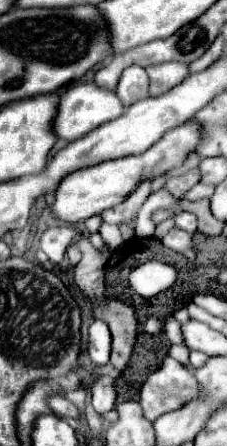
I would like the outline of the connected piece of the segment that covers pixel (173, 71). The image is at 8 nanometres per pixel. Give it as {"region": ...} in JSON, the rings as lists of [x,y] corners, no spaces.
{"region":[[[177,61],[147,67],[147,75],[149,75],[149,81],[151,81],[149,97],[151,95],[163,95],[163,91],[169,91],[173,85],[181,83],[185,79],[187,71],[189,71],[187,65],[177,63]]]}

